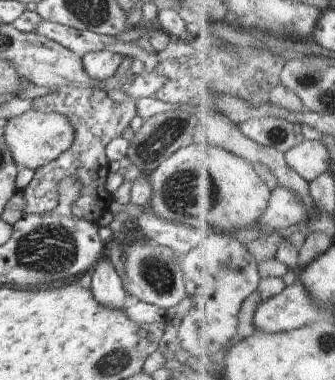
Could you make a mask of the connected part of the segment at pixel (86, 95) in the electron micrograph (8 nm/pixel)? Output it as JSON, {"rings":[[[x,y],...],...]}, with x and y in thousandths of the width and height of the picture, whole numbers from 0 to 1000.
{"rings":[[[460,187],[406,203],[385,232],[376,234],[376,247],[385,250],[388,261],[364,271],[343,268],[310,237],[293,229],[191,226],[146,250],[101,261],[101,289],[179,295],[194,303],[221,332],[224,363],[215,382],[173,418],[104,445],[99,468],[69,500],[75,561],[119,566],[161,550],[176,537],[179,479],[203,463],[230,468],[230,476],[242,484],[239,513],[212,539],[212,553],[227,571],[293,587],[310,561],[334,553],[340,532],[313,489],[325,458],[316,384],[325,371],[364,361],[370,339],[388,329],[388,318],[409,303],[406,263],[463,253],[472,229],[490,213],[484,203],[490,200],[472,197]]]}

